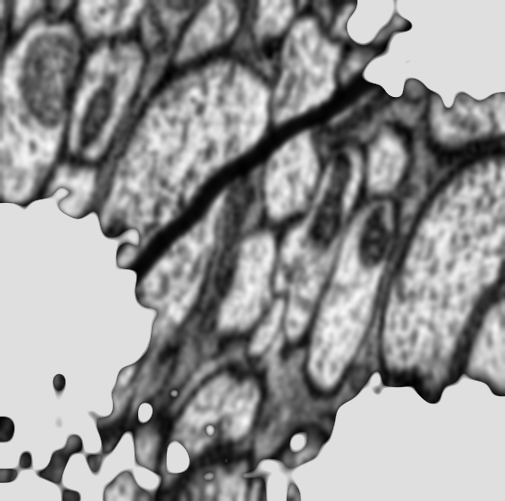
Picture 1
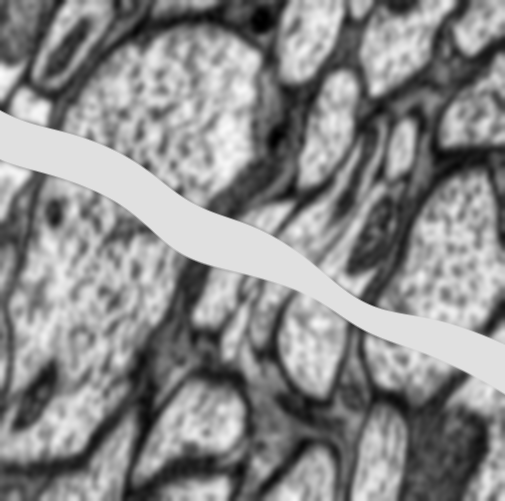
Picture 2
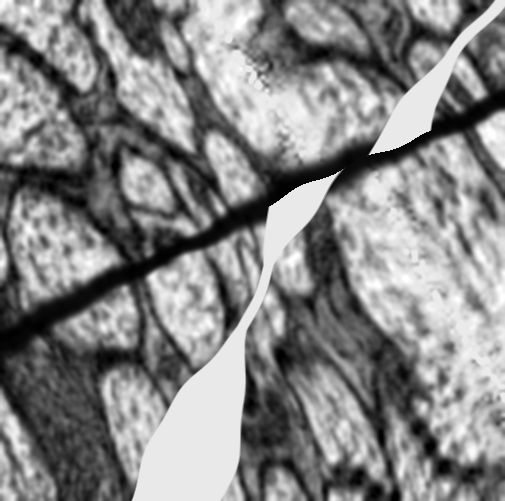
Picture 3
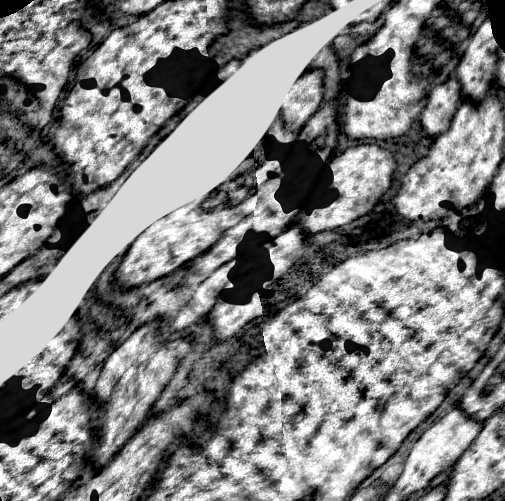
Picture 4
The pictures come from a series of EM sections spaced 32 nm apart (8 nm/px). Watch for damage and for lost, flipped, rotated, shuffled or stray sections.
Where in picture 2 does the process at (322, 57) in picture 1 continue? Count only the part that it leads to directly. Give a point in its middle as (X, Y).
(311, 16)

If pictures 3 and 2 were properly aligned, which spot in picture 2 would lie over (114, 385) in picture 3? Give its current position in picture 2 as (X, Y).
(396, 429)

